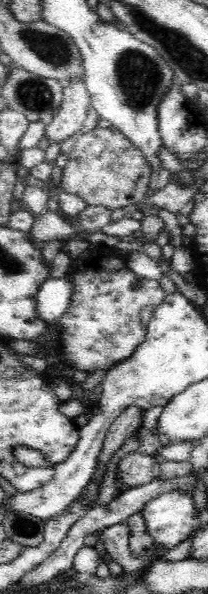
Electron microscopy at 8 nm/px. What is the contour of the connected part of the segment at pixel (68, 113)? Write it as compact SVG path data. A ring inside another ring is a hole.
M83 78L71 80L64 84L63 102L60 109L46 126L45 137L51 144L63 142L71 138L77 130L81 130L87 120L90 106L90 94Z

